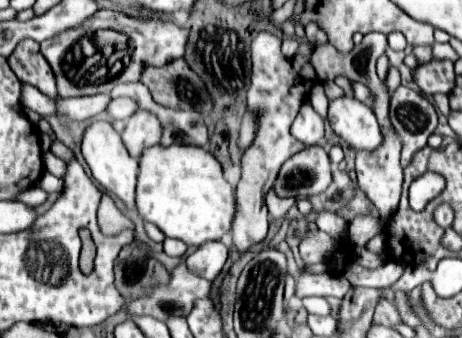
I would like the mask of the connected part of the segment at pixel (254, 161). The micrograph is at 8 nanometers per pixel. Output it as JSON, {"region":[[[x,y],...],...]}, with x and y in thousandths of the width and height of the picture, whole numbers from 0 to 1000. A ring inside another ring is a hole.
{"region":[[[563,95],[541,130],[545,225],[541,225],[541,260],[532,278],[532,314],[541,331],[558,337],[558,385],[554,385],[554,408],[545,432],[537,432],[524,456],[524,527],[511,550],[515,639],[502,675],[502,734],[519,757],[532,751],[550,722],[567,722],[580,692],[576,574],[589,556],[606,491],[658,438],[658,426],[649,426],[628,396],[628,367],[641,349],[645,325],[654,320],[662,296],[658,284],[667,284],[675,254],[693,243],[671,183],[675,136],[667,124],[649,124],[632,172],[610,160],[606,130],[610,118],[584,95]]]}

